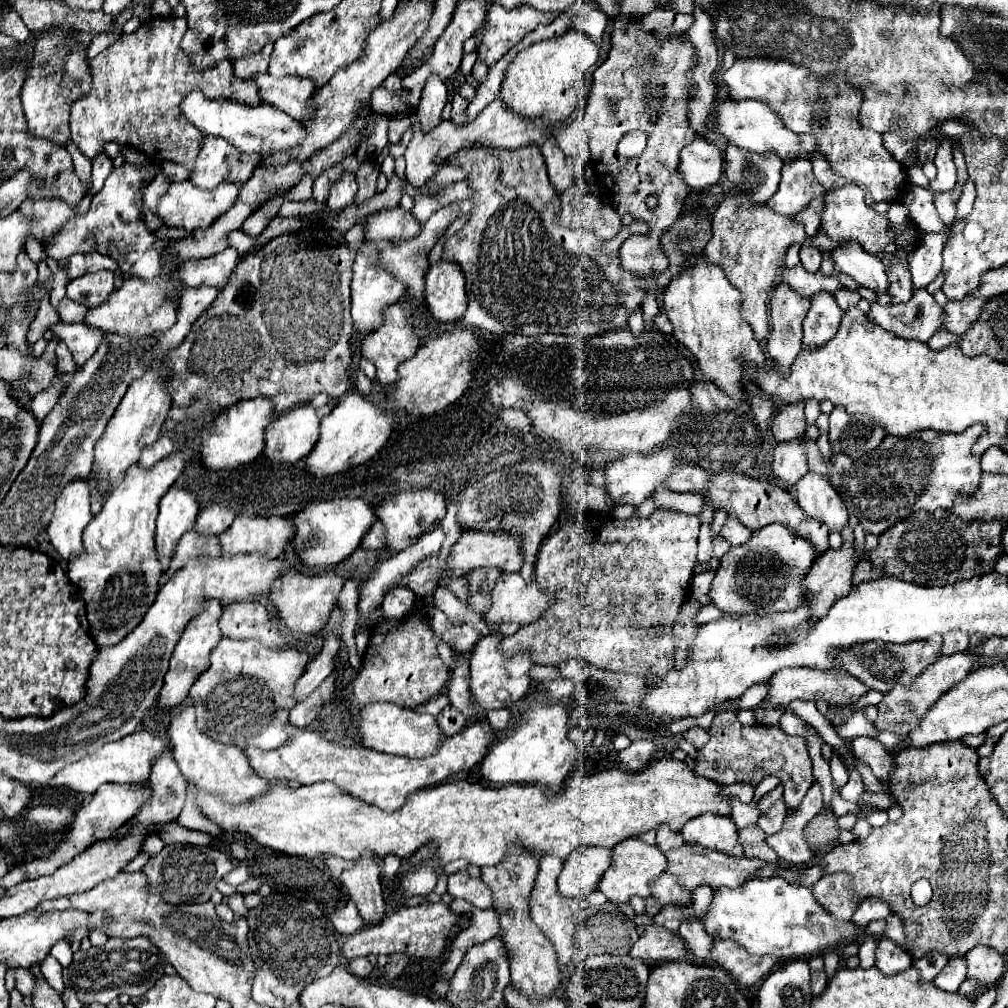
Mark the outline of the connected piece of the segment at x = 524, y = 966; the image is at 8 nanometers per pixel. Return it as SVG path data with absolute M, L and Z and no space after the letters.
M514 848L506 856L506 860L498 866L486 866L482 868L482 882L490 888L494 896L494 908L498 910L498 924L500 924L500 936L504 944L510 948L510 972L512 972L512 986L528 994L530 998L548 998L556 992L560 984L560 970L556 968L556 952L552 942L538 930L538 926L530 920L528 914L528 900L530 892L536 880L538 872L538 860L536 854L526 854L526 850Z

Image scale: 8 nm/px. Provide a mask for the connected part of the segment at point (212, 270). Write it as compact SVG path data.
M226 248L222 254L214 254L214 258L192 258L190 262L180 262L182 266L182 284L184 286L226 286L230 274L238 264L238 252L234 248Z

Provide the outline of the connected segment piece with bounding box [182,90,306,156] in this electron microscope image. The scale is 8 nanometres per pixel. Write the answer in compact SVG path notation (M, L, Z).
M192 90L184 102L182 102L182 114L186 116L188 122L192 122L200 132L210 134L210 136L220 136L228 140L232 146L236 146L240 152L246 154L264 154L272 156L278 152L286 152L290 148L300 146L302 138L306 136L306 130L302 122L296 122L282 110L270 106L270 104L260 104L260 106L244 106L240 102L232 100L208 100L200 90Z

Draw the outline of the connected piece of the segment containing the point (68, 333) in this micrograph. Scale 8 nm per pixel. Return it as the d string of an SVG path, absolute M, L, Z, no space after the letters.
M58 324L52 328L60 340L64 340L74 354L74 362L84 364L100 346L102 332L96 328L88 328L82 324Z

